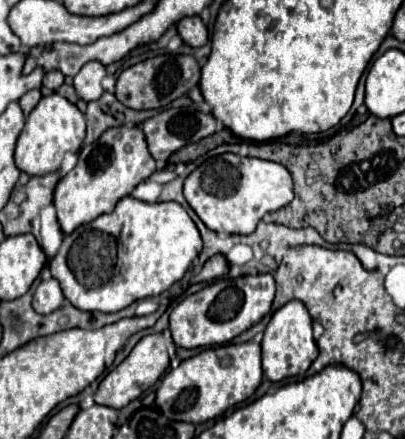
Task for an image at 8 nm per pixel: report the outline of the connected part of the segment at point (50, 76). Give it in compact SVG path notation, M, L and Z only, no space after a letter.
M52 70L52 72L46 72L44 74L44 80L42 80L42 86L50 88L50 90L58 90L64 82L64 74L58 72L58 70Z

